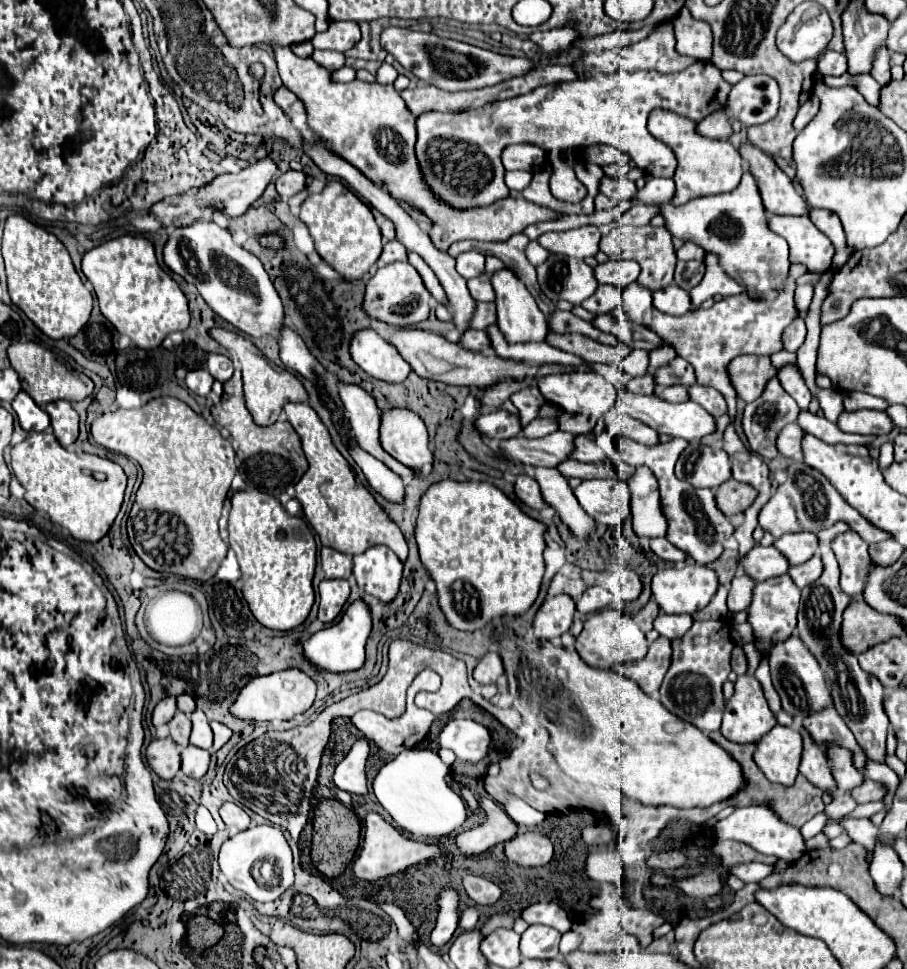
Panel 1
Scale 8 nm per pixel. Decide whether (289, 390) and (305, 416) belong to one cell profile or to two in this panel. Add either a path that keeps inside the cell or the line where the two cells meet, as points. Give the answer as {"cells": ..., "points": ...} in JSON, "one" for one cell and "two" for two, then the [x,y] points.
{"cells":"two","points":[[283,417],[283,408],[284,405],[286,405],[286,403],[308,402]]}

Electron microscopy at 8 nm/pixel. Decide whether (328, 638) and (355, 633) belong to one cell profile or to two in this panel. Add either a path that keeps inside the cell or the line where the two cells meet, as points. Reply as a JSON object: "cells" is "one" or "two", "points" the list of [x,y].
{"cells":"one","points":[[341,638]]}

